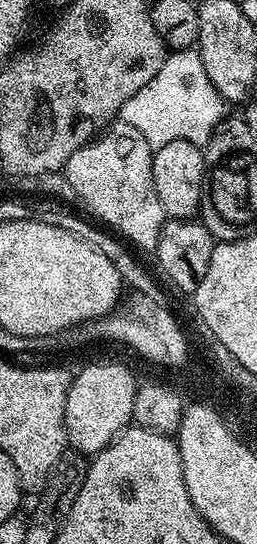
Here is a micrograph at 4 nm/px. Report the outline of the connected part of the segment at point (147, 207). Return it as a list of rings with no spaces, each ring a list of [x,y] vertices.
[[[114,122],[89,144],[76,150],[64,169],[75,197],[86,203],[91,212],[89,215],[135,249],[157,249],[160,230],[168,219],[164,206],[160,206],[160,198],[156,198],[156,186],[152,182],[153,157],[150,144],[140,130]]]

